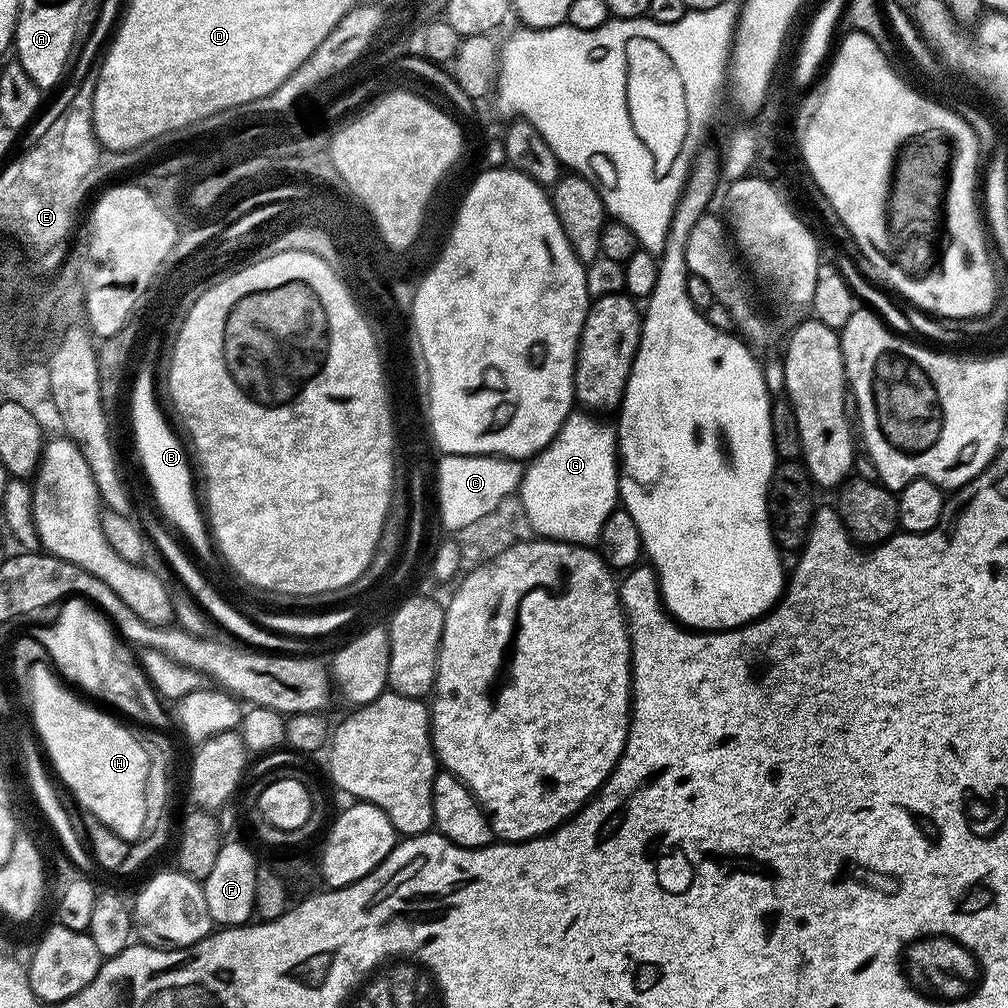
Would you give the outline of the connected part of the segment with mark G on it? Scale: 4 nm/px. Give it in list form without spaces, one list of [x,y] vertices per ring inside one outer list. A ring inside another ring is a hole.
[[[588,410],[568,413],[556,437],[531,457],[518,489],[526,518],[530,518],[537,537],[589,546],[599,541],[606,518],[618,507],[619,494],[617,429]]]

